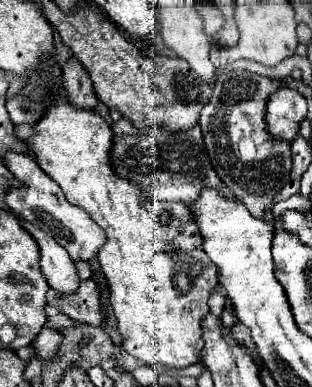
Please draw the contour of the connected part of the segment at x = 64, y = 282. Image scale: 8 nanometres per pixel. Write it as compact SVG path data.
M20 220L20 224L34 236L34 240L40 246L40 268L42 274L46 276L46 282L50 284L52 290L56 290L56 296L66 296L70 292L74 292L80 286L80 278L76 272L76 266L72 262L72 258L68 256L68 252L64 248L60 248L60 244L56 244L56 240L52 240L52 236L48 236L44 230L34 228L30 222Z

